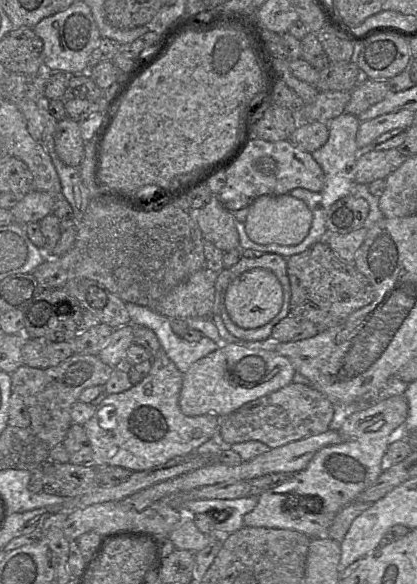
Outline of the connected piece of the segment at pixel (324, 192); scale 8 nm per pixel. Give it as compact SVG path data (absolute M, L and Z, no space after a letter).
M350 113L341 115L327 122L329 137L326 143L311 153L314 160L320 165L324 173L324 187L319 192L312 192L304 188L296 188L289 192L291 196L302 200L310 209L313 220L309 234L298 245L281 246L281 245L261 245L253 242L246 234L244 223L235 220L235 228L239 236L239 249L254 249L262 253L274 253L289 258L293 255L306 251L314 244L323 241L328 235L326 228L326 217L331 206L341 198L353 193L354 182L354 164L359 156L360 150L356 144L356 134L360 126L357 116Z

